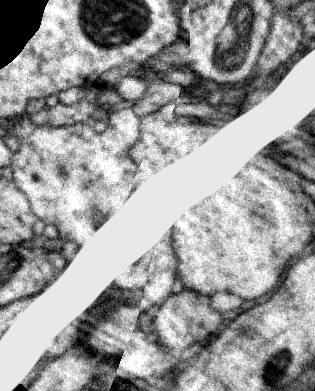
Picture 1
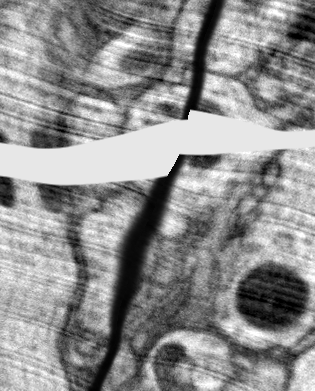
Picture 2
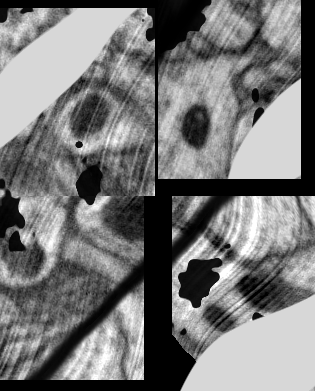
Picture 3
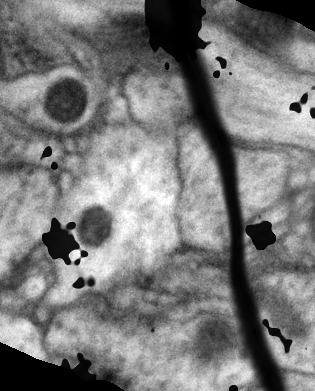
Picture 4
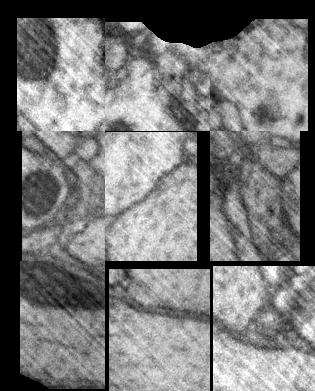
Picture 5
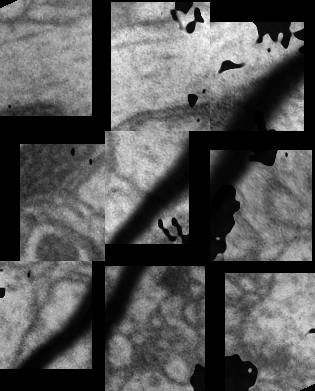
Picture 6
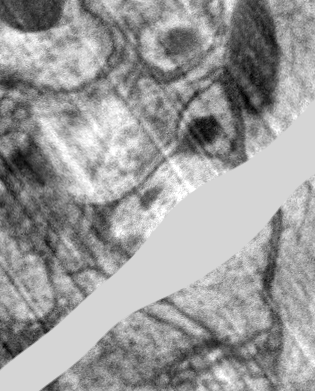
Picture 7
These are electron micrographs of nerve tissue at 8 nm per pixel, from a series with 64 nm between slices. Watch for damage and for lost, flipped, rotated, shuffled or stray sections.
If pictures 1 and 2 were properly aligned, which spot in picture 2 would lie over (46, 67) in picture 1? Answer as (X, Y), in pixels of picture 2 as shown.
(286, 209)

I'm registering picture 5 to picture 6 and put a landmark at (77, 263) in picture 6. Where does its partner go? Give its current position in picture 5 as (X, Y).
(77, 143)

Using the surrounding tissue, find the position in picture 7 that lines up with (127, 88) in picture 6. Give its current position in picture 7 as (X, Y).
(306, 223)

